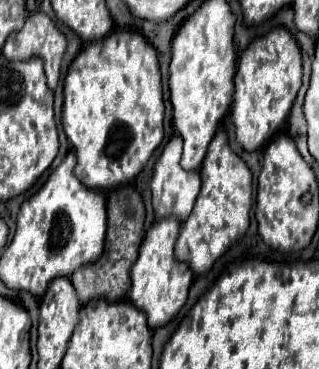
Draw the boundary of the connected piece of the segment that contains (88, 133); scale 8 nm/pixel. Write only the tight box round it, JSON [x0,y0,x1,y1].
[63,29,163,191]

